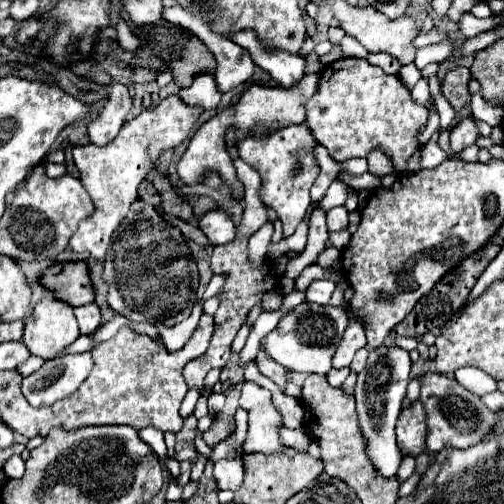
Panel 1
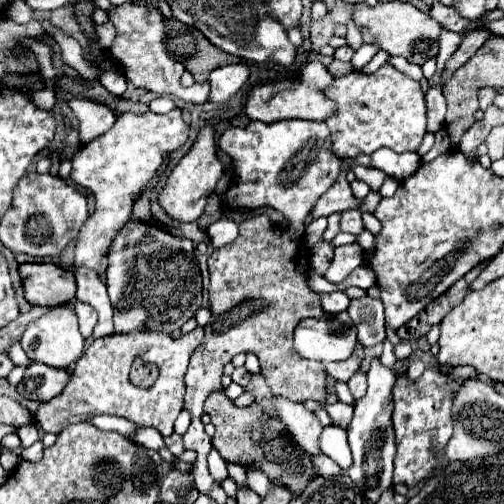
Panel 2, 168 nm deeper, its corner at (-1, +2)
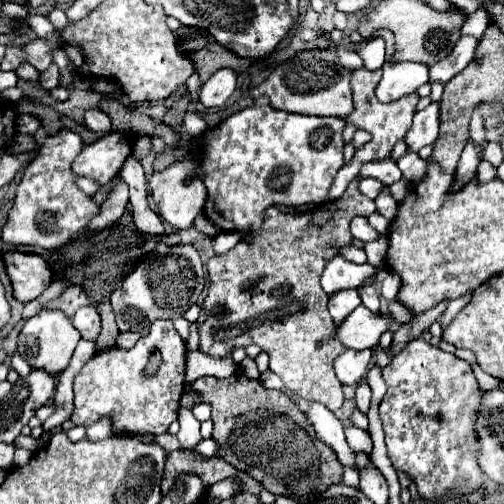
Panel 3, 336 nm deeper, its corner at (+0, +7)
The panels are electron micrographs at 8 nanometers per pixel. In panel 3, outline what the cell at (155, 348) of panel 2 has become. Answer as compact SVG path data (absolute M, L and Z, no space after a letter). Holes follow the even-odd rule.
M156 320L151 324L150 332L139 339L129 350L120 346L110 346L98 350L76 374L74 378L74 412L70 416L72 424L94 424L100 416L108 416L114 422L114 428L120 434L164 434L168 426L178 418L178 400L184 392L184 364L186 364L186 346L170 320ZM156 350L162 354L162 364L154 376L146 376L145 367L150 356Z

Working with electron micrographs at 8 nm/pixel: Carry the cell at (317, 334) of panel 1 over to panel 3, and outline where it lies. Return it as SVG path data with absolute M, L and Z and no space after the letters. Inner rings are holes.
M358 306L346 316L346 320L336 326L334 338L342 342L344 348L364 350L374 348L380 336L390 328L390 318L382 314L372 314L366 306Z

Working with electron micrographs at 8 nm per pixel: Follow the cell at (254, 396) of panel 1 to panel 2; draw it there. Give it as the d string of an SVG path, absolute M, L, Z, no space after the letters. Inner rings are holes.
M275 397L273 403L275 417L281 419L281 423L287 425L289 435L293 437L293 441L307 453L311 455L319 455L321 447L319 447L319 437L323 433L323 425L319 423L317 415L309 409L305 409L303 403L293 403L289 399L283 397Z

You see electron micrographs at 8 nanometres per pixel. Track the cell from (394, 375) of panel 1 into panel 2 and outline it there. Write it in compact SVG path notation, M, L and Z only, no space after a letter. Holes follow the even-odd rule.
M373 359L371 369L367 373L367 379L369 379L367 395L357 401L353 421L347 427L349 447L353 453L353 465L349 467L347 475L359 487L365 489L367 499L377 503L379 497L383 495L383 491L387 491L391 487L391 477L393 477L393 457L395 457L395 441L393 439L395 439L395 435L393 435L393 423L391 423L391 411L393 411L391 389L395 385L395 371L381 365L379 359ZM373 461L379 465L375 475L369 473L369 463L373 463Z

